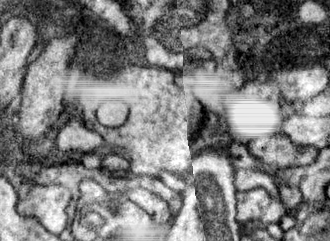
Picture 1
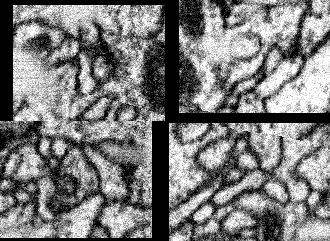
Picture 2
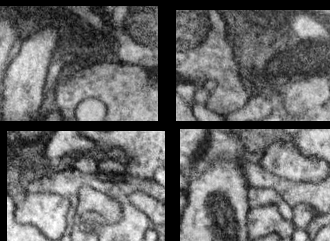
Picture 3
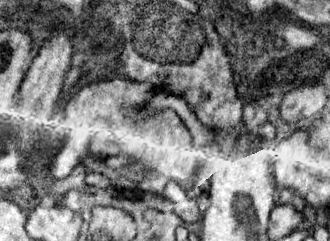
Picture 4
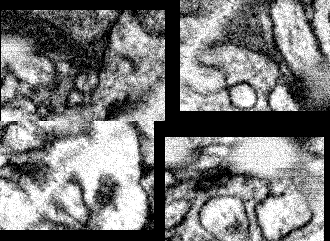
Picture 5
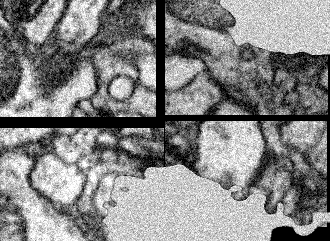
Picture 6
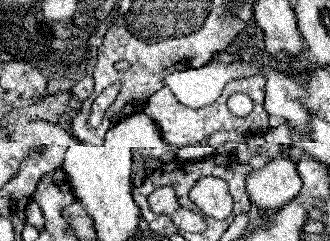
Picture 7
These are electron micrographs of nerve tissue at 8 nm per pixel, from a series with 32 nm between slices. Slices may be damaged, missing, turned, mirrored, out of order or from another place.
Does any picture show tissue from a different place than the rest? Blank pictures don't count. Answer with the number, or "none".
2

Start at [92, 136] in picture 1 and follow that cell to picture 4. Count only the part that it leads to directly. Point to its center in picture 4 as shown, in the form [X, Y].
[76, 150]

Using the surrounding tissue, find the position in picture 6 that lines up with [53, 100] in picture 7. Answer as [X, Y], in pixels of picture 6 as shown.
[313, 91]

